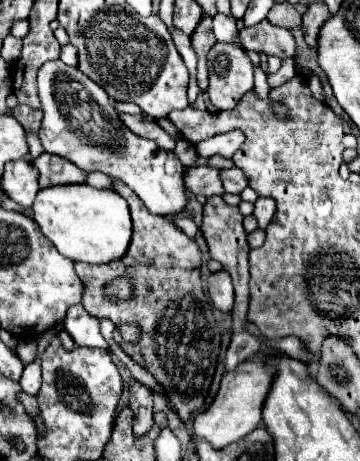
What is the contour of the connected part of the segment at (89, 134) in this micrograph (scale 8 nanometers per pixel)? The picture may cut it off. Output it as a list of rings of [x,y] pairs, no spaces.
[[[49,60],[39,68],[39,98],[43,124],[39,140],[49,154],[67,158],[85,172],[99,170],[109,178],[125,182],[153,214],[171,216],[183,212],[187,194],[183,186],[183,164],[153,140],[129,132],[113,108],[113,100],[91,78],[61,60]]]

